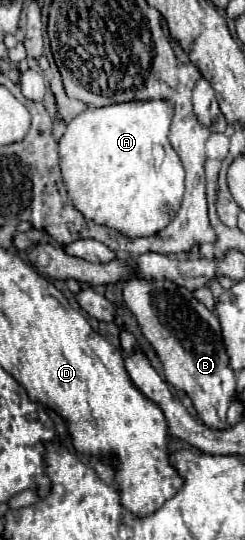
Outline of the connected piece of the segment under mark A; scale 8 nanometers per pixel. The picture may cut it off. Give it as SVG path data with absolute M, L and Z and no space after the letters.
M151 99L89 107L67 125L67 131L59 141L59 165L69 199L85 219L117 229L127 237L147 237L167 227L167 223L177 215L185 189L185 171L169 141L171 121L173 105L165 99Z

